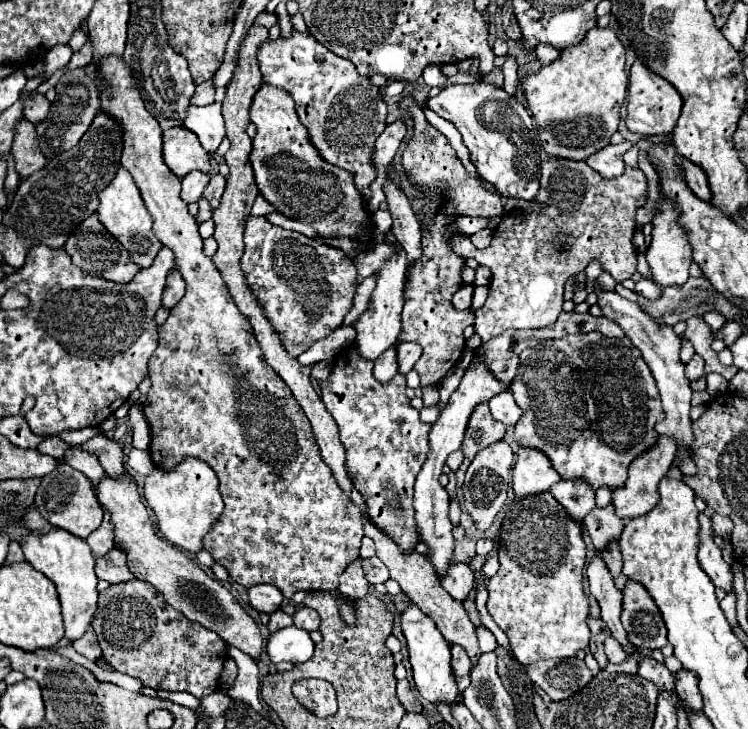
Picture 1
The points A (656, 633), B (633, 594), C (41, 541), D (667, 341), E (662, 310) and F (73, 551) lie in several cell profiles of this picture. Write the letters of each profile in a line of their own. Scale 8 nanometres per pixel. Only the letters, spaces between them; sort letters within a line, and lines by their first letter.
A B
C F
D
E

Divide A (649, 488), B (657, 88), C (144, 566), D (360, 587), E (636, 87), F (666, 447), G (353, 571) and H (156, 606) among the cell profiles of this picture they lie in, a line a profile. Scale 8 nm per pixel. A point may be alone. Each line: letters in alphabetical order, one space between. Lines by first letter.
A F
B E
C
D G
H

